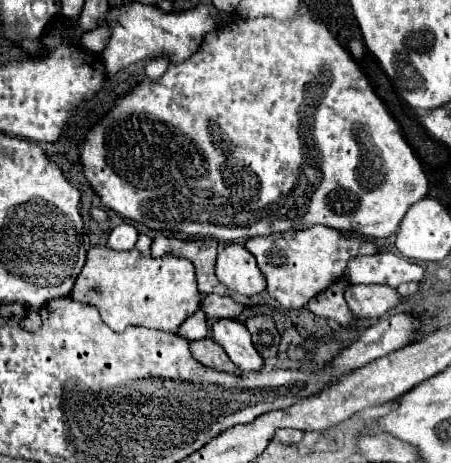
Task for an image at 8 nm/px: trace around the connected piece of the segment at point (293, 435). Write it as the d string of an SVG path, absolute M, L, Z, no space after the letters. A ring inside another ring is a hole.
M280 430L276 432L276 438L282 442L282 444L298 444L302 440L304 432L300 430Z

